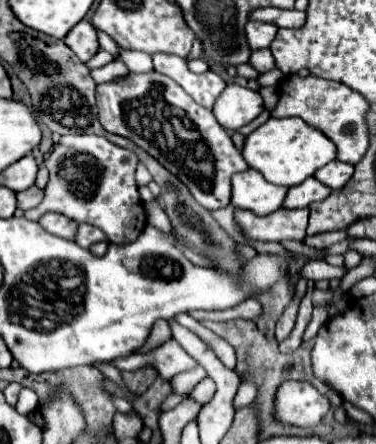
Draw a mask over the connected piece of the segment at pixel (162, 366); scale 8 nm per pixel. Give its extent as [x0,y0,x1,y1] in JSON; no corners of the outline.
[110,338,197,380]

